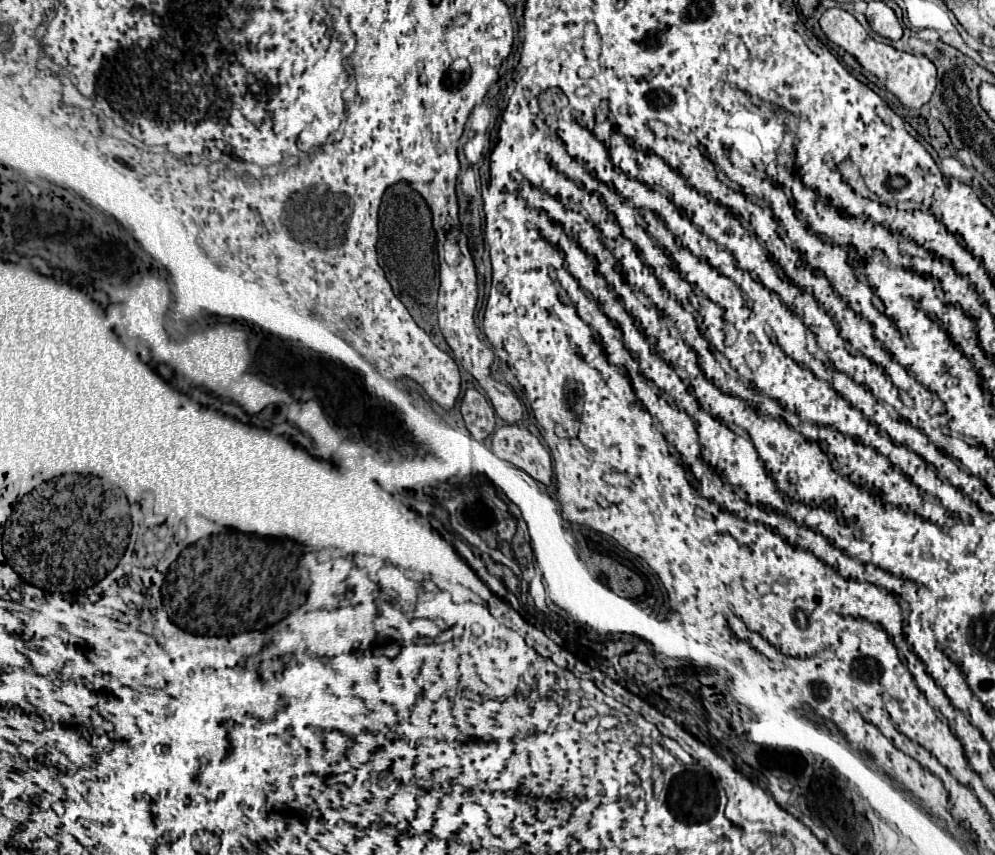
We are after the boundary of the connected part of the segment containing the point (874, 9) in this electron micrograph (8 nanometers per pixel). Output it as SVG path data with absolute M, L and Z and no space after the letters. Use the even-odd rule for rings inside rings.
M872 1L872 3L868 3L866 19L868 19L870 27L878 35L894 39L894 41L902 37L902 25L900 25L898 17L896 17L896 13L884 1Z

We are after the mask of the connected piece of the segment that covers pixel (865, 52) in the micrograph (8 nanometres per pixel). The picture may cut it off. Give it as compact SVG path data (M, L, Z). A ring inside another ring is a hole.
M840 7L824 11L824 15L820 17L820 27L822 27L826 37L834 45L846 49L850 55L854 55L858 59L858 63L866 71L870 71L872 75L882 79L886 89L890 93L894 93L906 107L920 109L924 103L930 101L930 97L932 97L932 93L936 89L936 67L934 67L934 63L928 57L924 57L924 55L910 55L906 51L894 49L892 45L886 45L882 41L872 39L866 33L866 29L858 23L858 19L852 13L840 9Z

